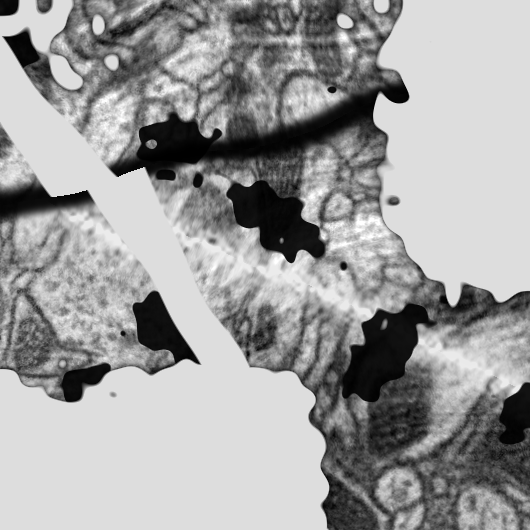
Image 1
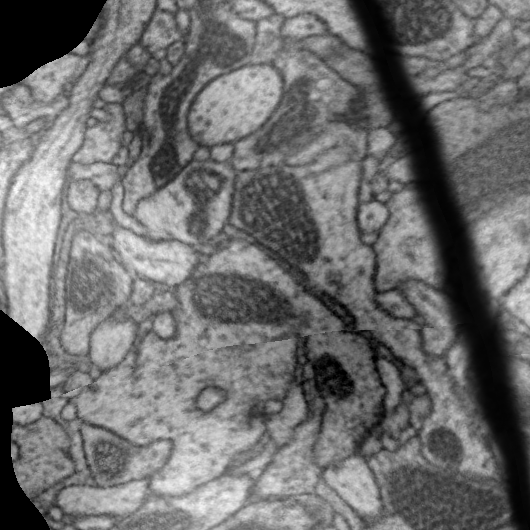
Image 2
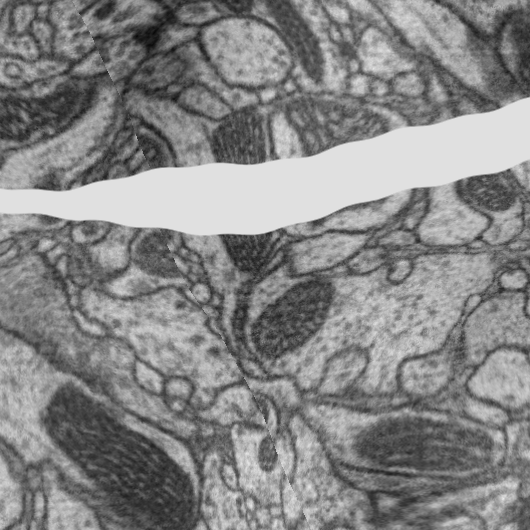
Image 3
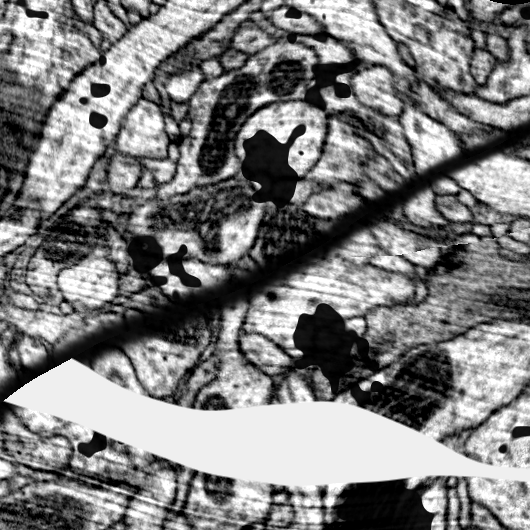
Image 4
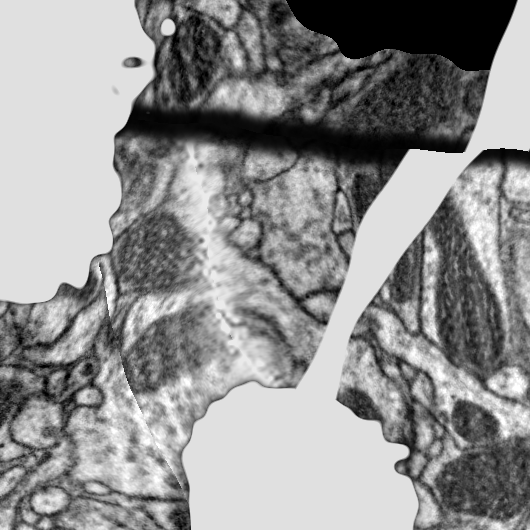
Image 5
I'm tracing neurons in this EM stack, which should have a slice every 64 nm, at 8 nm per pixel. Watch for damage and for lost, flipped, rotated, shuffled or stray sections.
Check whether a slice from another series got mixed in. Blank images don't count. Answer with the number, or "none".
none

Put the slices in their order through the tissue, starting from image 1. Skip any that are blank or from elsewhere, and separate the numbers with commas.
1, 2, 5, 4, 3

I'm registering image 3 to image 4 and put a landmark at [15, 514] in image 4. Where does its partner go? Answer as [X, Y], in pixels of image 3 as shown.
[478, 446]

